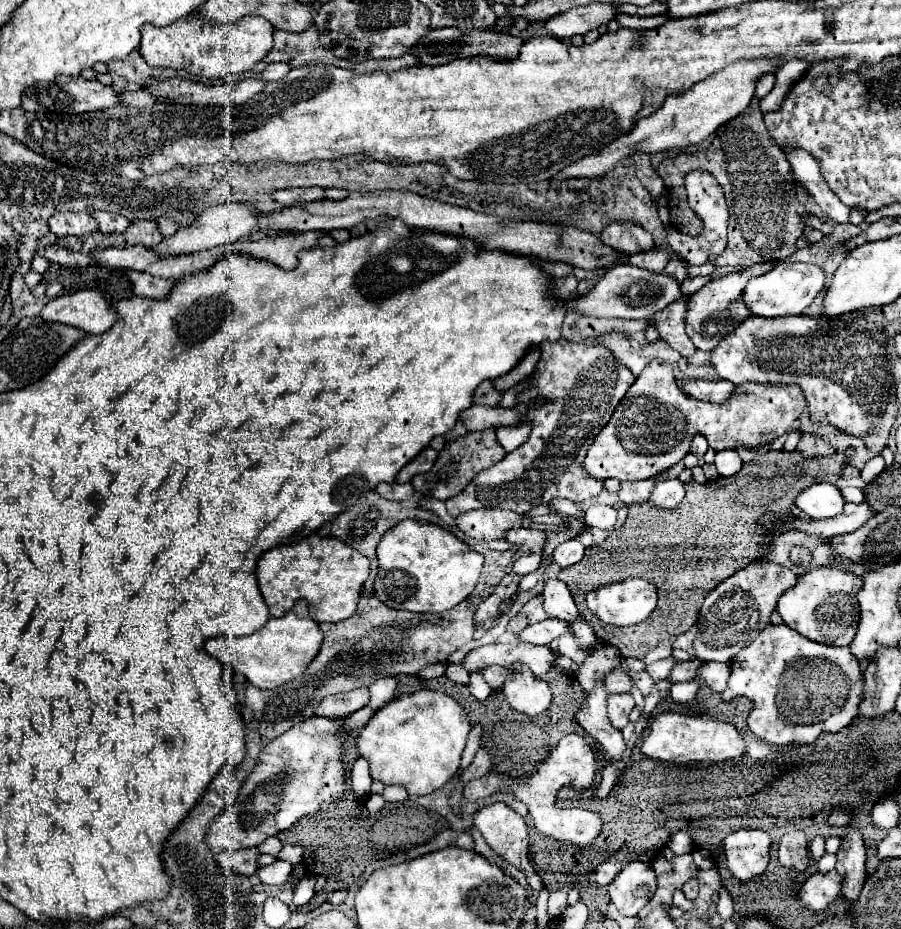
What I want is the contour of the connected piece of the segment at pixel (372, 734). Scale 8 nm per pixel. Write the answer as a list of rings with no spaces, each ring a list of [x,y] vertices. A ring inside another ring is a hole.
[[[420,690],[382,706],[358,732],[358,750],[370,762],[374,780],[402,784],[410,794],[424,796],[458,774],[468,732],[470,720],[454,698],[442,692]]]

